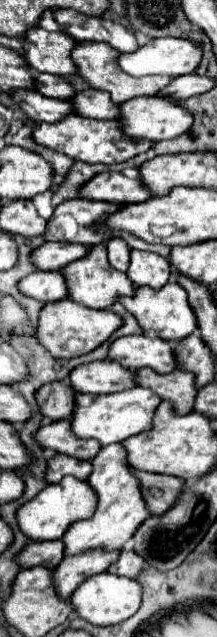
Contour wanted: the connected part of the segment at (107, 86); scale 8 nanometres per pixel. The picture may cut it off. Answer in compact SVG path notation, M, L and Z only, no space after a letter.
M77 42L75 48L71 50L71 58L73 58L73 64L77 68L75 74L81 76L91 88L109 92L111 100L115 104L121 104L125 100L131 100L137 96L153 96L163 86L167 86L171 82L171 76L143 76L143 78L129 76L117 66L117 56L119 56L119 52L103 42Z

